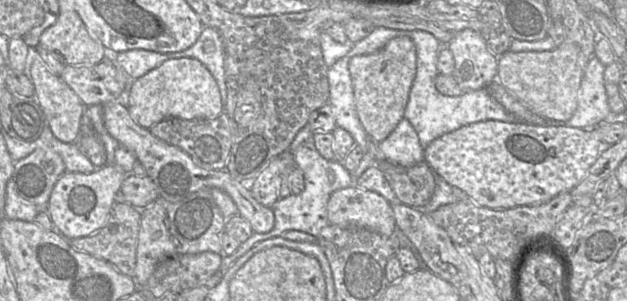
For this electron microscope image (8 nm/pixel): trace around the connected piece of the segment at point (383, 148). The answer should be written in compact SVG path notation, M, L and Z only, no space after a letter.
M403 118L393 132L376 145L376 160L387 160L403 167L424 161L424 147L407 119Z

